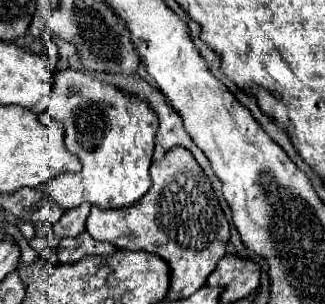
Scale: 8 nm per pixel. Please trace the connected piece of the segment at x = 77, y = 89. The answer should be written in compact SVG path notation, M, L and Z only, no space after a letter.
M68 67L54 71L54 87L48 93L46 105L52 117L64 123L66 147L82 161L80 173L64 173L48 181L48 195L62 209L72 209L80 203L122 209L142 199L152 183L148 167L158 131L156 113L148 103Z

